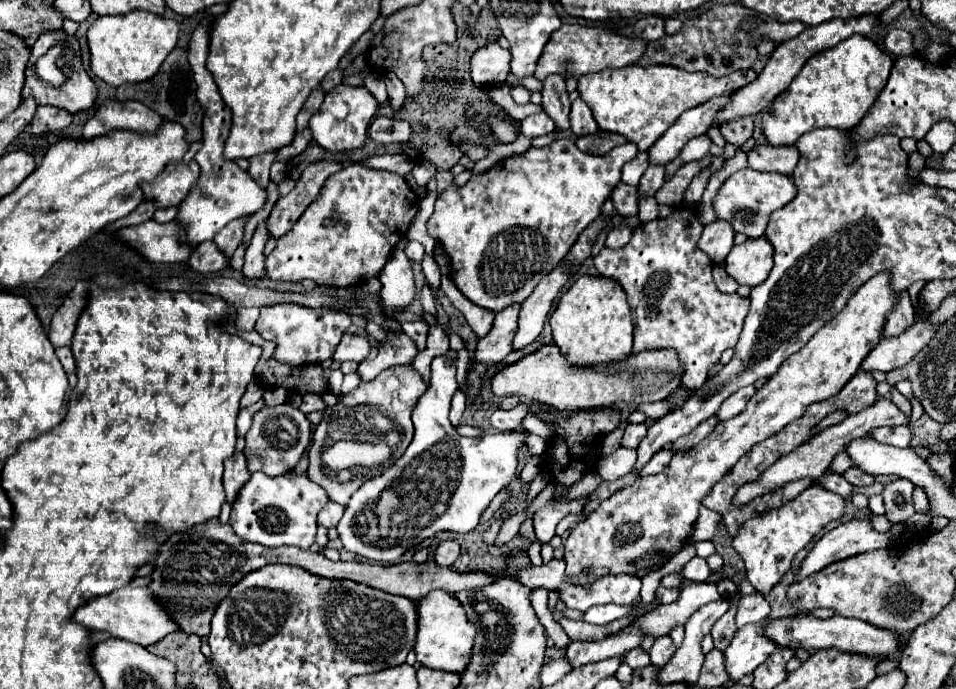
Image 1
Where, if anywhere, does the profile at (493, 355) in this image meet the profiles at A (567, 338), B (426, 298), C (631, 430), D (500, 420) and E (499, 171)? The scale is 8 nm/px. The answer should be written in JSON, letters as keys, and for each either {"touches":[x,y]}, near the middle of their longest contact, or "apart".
{"A":"apart","B":"apart","C":"apart","D":"apart","E":{"touches":[507,307]}}

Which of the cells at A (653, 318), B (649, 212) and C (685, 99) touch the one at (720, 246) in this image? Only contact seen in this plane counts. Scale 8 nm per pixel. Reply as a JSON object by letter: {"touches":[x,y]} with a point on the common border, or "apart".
{"A":{"touches":[702,249]},"B":"apart","C":"apart"}

